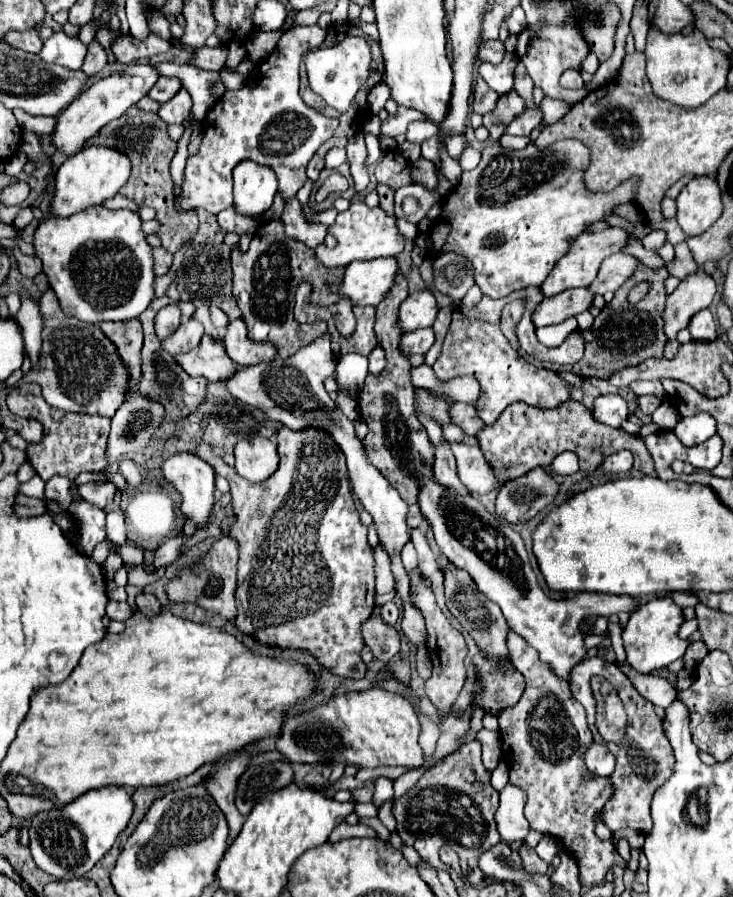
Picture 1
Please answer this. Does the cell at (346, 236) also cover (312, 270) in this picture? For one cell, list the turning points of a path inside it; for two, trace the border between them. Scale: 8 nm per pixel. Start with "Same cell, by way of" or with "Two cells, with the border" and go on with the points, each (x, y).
Two cells, with the border (314, 249), (314, 251), (316, 252), (317, 260), (320, 260), (321, 264), (325, 265), (325, 268), (341, 268), (341, 266), (345, 266)

